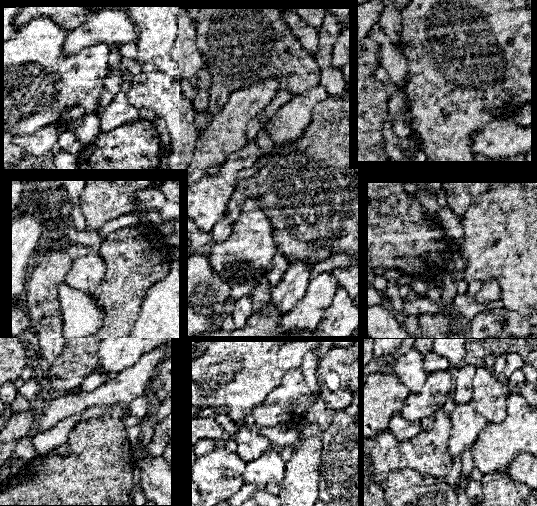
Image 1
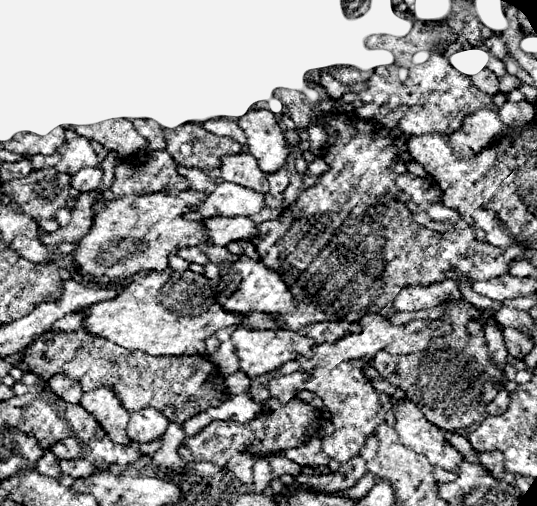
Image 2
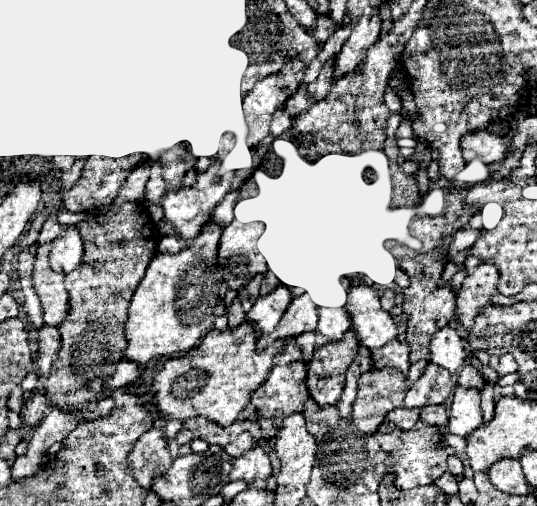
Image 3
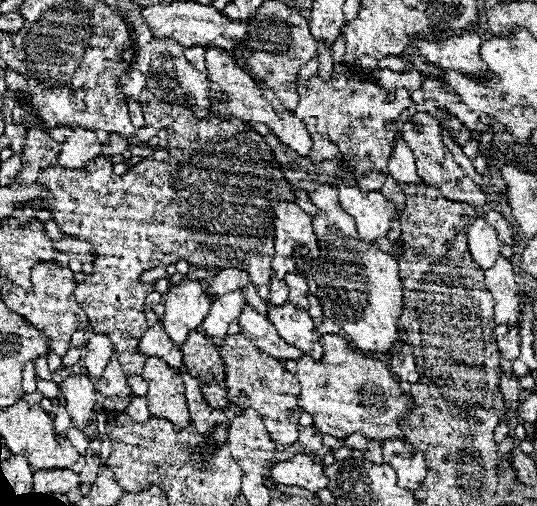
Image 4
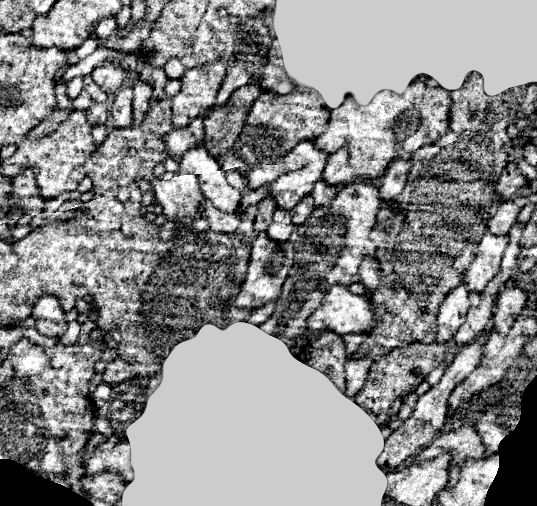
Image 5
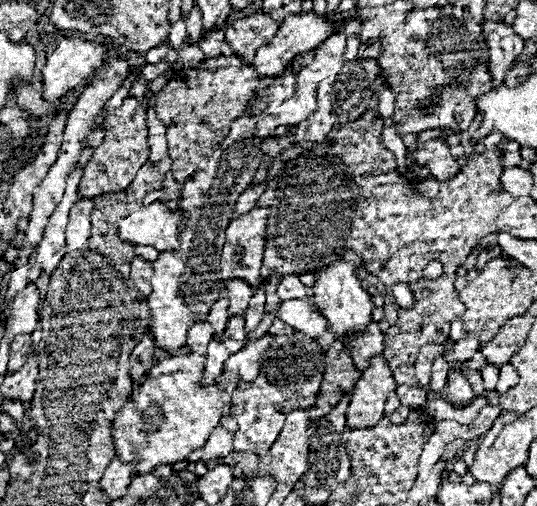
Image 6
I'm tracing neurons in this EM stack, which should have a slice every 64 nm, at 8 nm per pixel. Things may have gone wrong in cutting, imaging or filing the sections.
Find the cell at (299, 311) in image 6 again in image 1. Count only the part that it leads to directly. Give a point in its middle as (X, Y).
(342, 318)

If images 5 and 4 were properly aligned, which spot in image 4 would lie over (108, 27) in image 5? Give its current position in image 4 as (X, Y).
(65, 435)

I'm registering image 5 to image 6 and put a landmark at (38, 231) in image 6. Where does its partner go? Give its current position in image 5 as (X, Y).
(490, 321)

